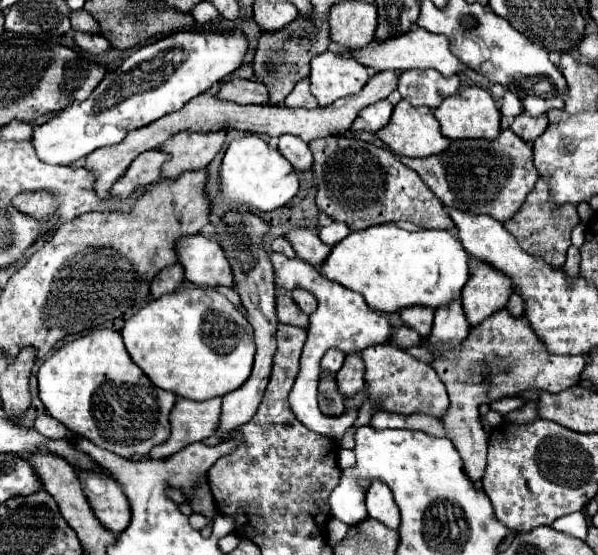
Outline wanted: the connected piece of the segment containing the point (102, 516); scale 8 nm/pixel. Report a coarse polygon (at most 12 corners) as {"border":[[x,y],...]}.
{"border":[[77,471],[83,493],[105,529],[131,519],[123,489],[105,473]]}

